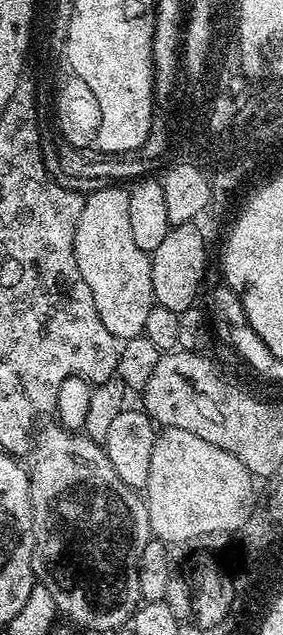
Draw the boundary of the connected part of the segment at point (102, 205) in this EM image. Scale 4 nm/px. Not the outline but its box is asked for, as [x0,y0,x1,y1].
[75,184,155,340]

